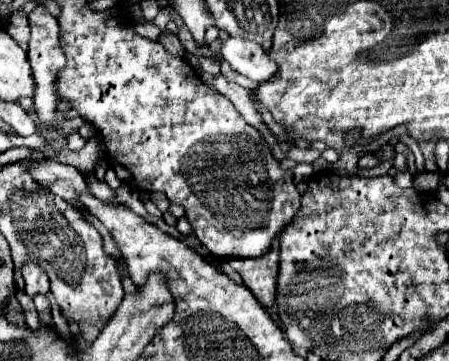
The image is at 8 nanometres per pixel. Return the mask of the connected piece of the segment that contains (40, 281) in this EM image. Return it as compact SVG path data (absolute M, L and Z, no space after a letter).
M26 262L22 266L22 274L26 280L26 294L28 296L36 296L36 294L46 294L50 290L50 280L44 274L44 270L40 270L40 266L36 266L34 262Z

